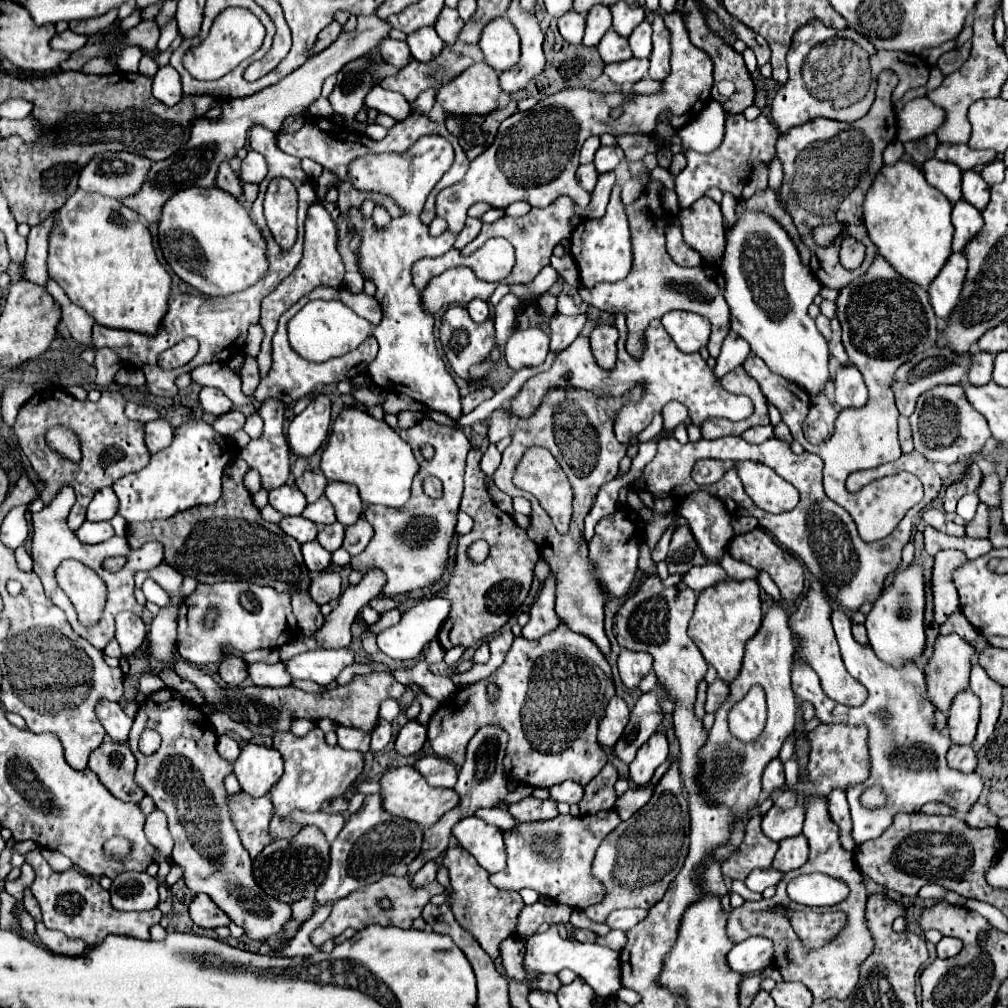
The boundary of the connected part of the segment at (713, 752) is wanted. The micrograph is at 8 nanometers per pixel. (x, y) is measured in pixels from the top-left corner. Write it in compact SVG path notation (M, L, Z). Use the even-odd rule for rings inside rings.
M773 602L773 606L767 610L763 616L761 628L757 634L747 642L745 646L745 658L739 676L729 684L729 698L719 706L715 712L715 724L709 730L709 742L701 750L703 758L703 772L701 772L701 784L711 800L725 802L729 808L739 810L743 818L735 824L731 842L717 850L717 858L725 860L727 852L731 852L741 840L743 840L743 826L749 818L747 812L751 812L757 806L757 800L761 796L761 772L765 764L773 758L777 758L779 748L783 740L793 732L795 728L795 718L797 718L797 698L791 690L791 676L789 676L789 656L793 656L793 632L789 628L789 616L787 610L783 608L781 602ZM751 686L763 686L765 696L767 696L767 724L763 734L753 742L753 744L741 744L729 736L727 728L727 712L733 704L743 698Z

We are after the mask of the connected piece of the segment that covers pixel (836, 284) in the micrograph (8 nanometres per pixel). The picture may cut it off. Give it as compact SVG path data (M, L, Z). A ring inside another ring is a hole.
M877 80L877 94L871 110L855 122L835 122L827 118L809 120L803 126L789 130L789 134L781 134L777 140L777 156L781 158L785 180L781 186L781 198L801 232L801 240L811 250L811 270L817 280L833 290L841 290L851 284L855 278L863 276L865 270L857 268L853 272L845 272L839 264L839 238L829 246L819 246L813 240L813 230L823 224L841 222L847 226L843 236L855 236L859 242L867 246L867 264L873 264L877 256L877 248L869 240L865 226L861 224L861 208L865 192L873 182L873 176L881 170L883 158L881 152L889 142L897 136L897 120L891 104L891 92L897 86L897 80ZM869 150L871 150L871 170L869 170Z

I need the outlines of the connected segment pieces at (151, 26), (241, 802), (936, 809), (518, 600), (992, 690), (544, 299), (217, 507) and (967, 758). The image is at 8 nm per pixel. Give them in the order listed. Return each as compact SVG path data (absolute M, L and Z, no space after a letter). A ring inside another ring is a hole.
M143 20L135 28L125 32L125 44L127 46L139 46L147 52L153 52L157 48L159 40L159 26L155 20Z
M239 792L227 794L227 804L243 846L251 856L257 856L271 842L267 834L273 812L271 800L267 796L253 798L245 792Z
M929 802L921 808L921 812L925 812L925 814L945 814L945 816L955 814L953 808L949 808L947 804L941 804L941 802Z
M473 448L467 456L465 484L461 499L461 510L467 512L475 520L475 526L469 534L459 536L453 574L451 574L447 586L443 586L437 592L439 598L443 596L451 602L449 616L443 622L441 632L439 632L439 640L445 646L445 650L459 646L459 644L469 648L471 644L497 632L513 614L517 614L517 608L523 604L523 600L527 598L527 592L531 588L533 566L539 558L539 548L537 548L537 544L533 544L533 540L529 540L527 532L521 526L517 526L511 516L502 514L501 518L496 506L493 506L493 502L485 490L485 474L479 468L481 456L483 454L477 448ZM475 540L487 540L491 546L487 560L479 566L471 564L465 556L467 546Z
M973 662L969 688L981 700L981 720L979 720L977 736L973 742L973 746L979 750L979 748L983 748L983 744L989 740L989 736L995 730L995 722L997 722L997 716L1001 710L1001 686L997 682L993 682L977 662Z
M543 294L539 298L539 308L543 310L543 314L547 318L553 318L553 312L557 312L557 298L551 296L551 294Z
M243 458L233 460L225 470L223 494L217 504L189 508L165 520L130 524L127 526L127 542L131 548L139 548L149 540L161 542L165 546L167 562L181 574L197 578L197 582L213 584L241 578L273 586L279 592L289 592L293 588L307 590L311 578L303 564L301 544L281 532L277 524L269 524L261 518L251 502L251 494L243 486L243 476L247 472L249 464Z
M953 744L947 752L947 764L949 764L949 768L959 770L959 772L973 772L977 766L977 754L975 754L973 746Z

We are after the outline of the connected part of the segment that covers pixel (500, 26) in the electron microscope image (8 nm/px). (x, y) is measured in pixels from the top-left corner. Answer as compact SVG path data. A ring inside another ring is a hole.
M507 16L495 18L483 28L479 48L485 56L485 62L497 72L503 72L517 64L519 36Z

